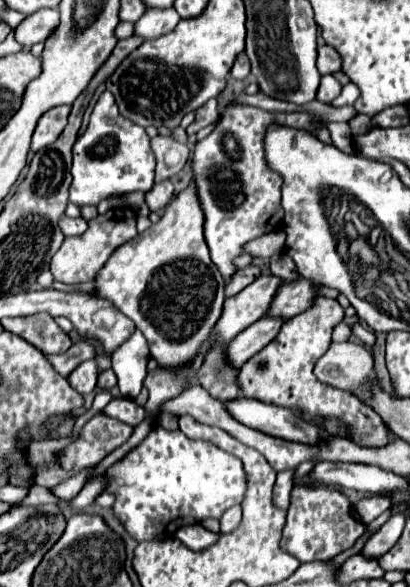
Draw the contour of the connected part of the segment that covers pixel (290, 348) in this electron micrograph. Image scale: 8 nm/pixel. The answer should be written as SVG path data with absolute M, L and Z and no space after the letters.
M317 298L315 304L307 312L297 314L295 318L287 320L281 332L277 334L277 338L241 366L239 386L245 398L255 398L267 404L285 406L307 420L325 418L325 416L343 418L343 422L347 422L351 430L355 430L353 440L357 444L381 448L389 442L389 436L387 436L387 426L379 418L379 414L375 414L371 406L359 402L359 398L355 398L351 392L331 388L319 382L317 376L313 374L317 360L327 352L331 344L333 328L341 320L343 320L343 308L337 300Z

